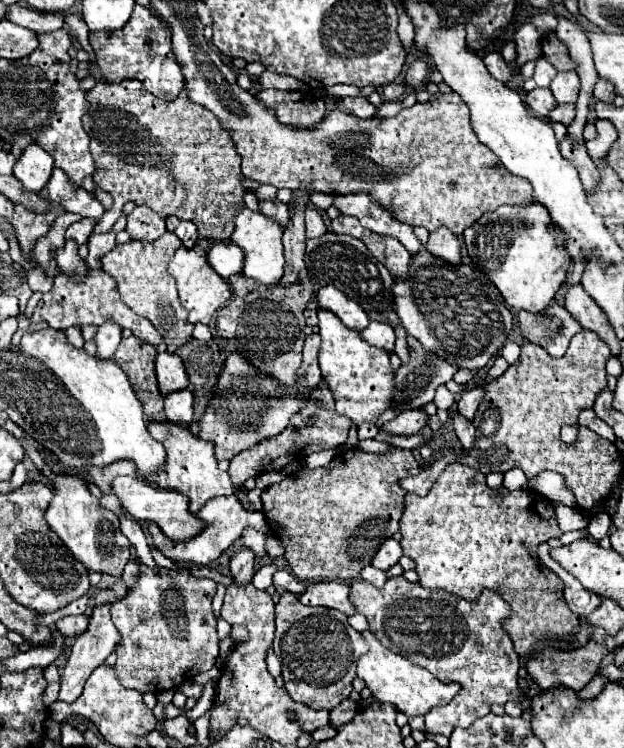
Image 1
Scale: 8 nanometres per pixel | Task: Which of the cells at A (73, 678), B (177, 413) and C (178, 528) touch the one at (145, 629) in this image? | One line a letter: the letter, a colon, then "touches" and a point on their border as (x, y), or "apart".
A: touches (115, 626)
B: apart
C: apart

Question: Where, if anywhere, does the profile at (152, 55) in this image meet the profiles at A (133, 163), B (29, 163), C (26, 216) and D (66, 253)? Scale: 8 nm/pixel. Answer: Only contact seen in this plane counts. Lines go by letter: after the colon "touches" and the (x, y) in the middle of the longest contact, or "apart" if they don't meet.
A: touches (125, 79)
B: apart
C: apart
D: apart

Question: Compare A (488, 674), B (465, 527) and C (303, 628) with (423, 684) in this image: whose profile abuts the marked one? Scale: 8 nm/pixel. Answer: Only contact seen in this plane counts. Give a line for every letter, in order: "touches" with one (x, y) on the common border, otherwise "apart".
A: touches (420, 667)
B: apart
C: touches (362, 654)

